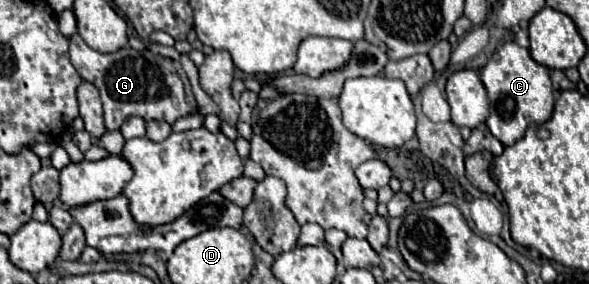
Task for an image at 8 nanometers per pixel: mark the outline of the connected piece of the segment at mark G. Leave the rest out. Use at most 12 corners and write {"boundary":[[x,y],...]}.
{"boundary":[[149,49],[69,55],[99,89],[107,131],[129,115],[175,123],[197,111],[185,71]]}

